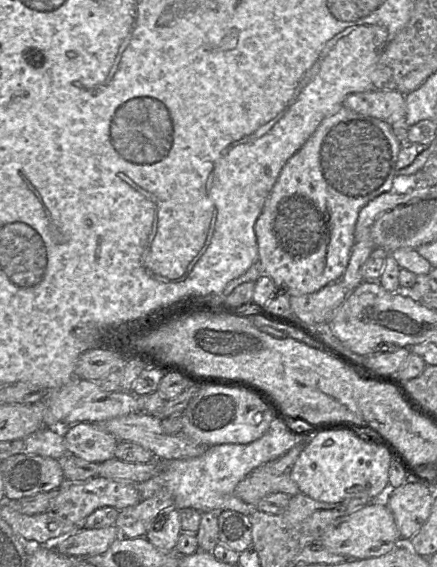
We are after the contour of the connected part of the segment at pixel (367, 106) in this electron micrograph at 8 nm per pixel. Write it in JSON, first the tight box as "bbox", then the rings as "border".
{"bbox":[343,89,409,144],"border":[[[371,89],[351,93],[343,106],[357,113],[388,123],[401,144],[407,144],[409,126],[406,122],[405,96],[396,90]]]}

